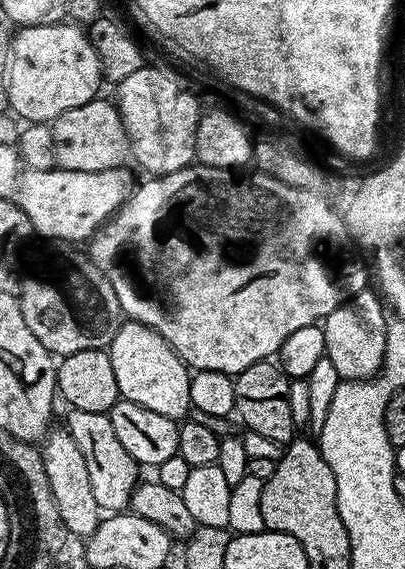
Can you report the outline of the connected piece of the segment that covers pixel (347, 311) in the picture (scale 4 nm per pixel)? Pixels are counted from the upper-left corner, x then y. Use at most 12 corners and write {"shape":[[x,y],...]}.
{"shape":[[366,290],[323,321],[341,380],[380,373],[387,308]]}

